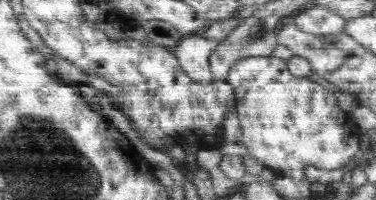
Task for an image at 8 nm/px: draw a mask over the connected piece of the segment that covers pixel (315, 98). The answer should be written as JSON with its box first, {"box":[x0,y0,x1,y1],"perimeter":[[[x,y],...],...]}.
{"box":[226,56,360,181],"perimeter":[[[273,56],[245,58],[244,60],[238,61],[236,66],[230,70],[226,81],[228,81],[234,87],[237,102],[236,112],[240,120],[243,136],[242,142],[247,147],[250,155],[262,166],[270,168],[270,170],[272,170],[276,175],[290,177],[296,181],[302,181],[302,179],[305,179],[304,169],[308,166],[314,166],[318,169],[324,170],[325,172],[337,169],[345,169],[349,171],[349,169],[354,167],[355,164],[353,163],[353,159],[357,154],[358,145],[360,145],[360,135],[358,137],[354,137],[354,135],[356,135],[356,131],[358,131],[356,123],[354,123],[354,121],[348,121],[348,115],[346,115],[346,113],[344,113],[344,111],[338,107],[336,99],[334,96],[332,96],[331,91],[327,90],[324,86],[315,83],[314,81],[310,81],[310,79],[308,79],[306,76],[298,77],[290,74],[287,62],[284,61],[284,59],[278,59],[278,57]]]}

